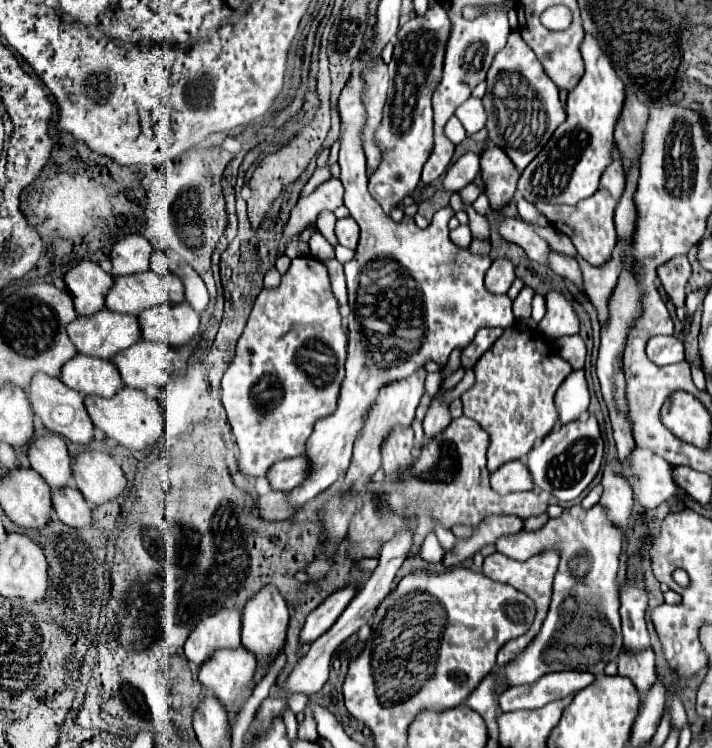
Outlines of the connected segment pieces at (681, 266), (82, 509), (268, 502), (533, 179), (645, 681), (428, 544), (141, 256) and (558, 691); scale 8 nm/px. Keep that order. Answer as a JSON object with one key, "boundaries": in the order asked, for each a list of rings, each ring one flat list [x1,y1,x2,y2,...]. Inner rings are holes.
{"boundaries":[[[679,255,673,257,671,261,659,265,657,275,667,291,667,295,671,297,675,307,683,307,685,305,685,295,687,295,687,281,693,275,691,263,687,259,687,255]],[[75,487,53,491,53,507,57,517,73,529,83,529,91,525,91,507]],[[271,491,255,503,255,511,259,511,267,521,283,521,289,519,289,513,295,513,297,509,291,509,287,503,285,491]],[[591,35,585,37,581,55,585,61,585,75,567,97,567,121,557,127,549,143,529,163,519,179,517,193,531,203,541,199,545,203,577,205,581,199,587,199,597,191,603,171,613,161,613,133,627,99,625,83,617,77,611,61]],[[651,647,647,651,639,653,639,655,627,655,625,651,621,651,621,655,619,655,619,675,629,677,631,683,635,685,635,689,639,691,641,701,645,701,647,691,657,681,655,653,651,651]],[[429,533,429,535,425,537,423,547,421,547,421,557,423,557,427,563,441,563,443,553,445,553,445,551,443,551,443,547,439,545,435,533]],[[129,235,113,245,111,249,111,263,113,263,113,277,135,275,149,271,149,257,153,249,151,243,141,235]],[[549,673,531,685,519,685,505,690,499,697,502,712,519,711,519,709,539,709,549,701,563,699,575,691,585,689,595,681,591,673]]]}

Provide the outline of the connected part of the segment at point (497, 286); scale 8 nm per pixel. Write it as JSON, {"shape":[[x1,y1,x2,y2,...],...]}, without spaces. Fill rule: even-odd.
{"shape":[[495,259,485,275,485,287,491,293,507,293,515,281,515,269,509,259]]}

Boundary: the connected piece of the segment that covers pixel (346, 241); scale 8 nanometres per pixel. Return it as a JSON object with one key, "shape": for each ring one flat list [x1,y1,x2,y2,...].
{"shape":[[347,217,347,219,339,219,335,225,335,235,339,239,339,245,355,249,357,241,359,241,359,225,355,223,355,219]]}

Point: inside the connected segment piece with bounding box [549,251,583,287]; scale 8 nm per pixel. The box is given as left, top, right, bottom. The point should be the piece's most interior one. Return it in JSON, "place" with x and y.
{"place":[567,267]}

